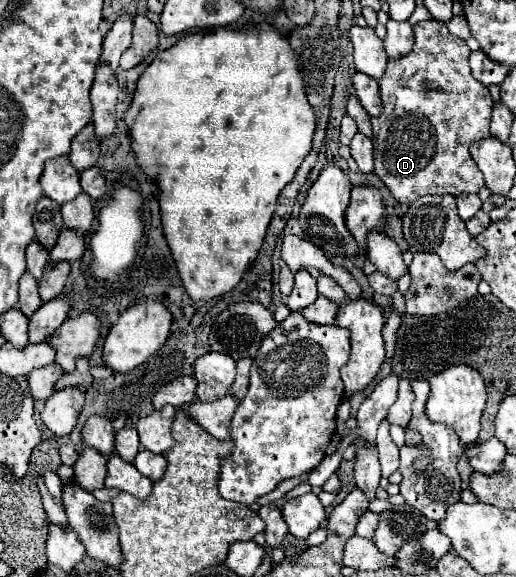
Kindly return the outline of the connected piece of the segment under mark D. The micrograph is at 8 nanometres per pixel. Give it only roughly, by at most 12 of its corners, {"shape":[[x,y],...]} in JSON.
{"shape":[[435,20],[389,60],[375,174],[401,204],[471,194],[493,102]]}

